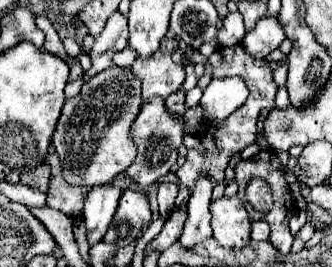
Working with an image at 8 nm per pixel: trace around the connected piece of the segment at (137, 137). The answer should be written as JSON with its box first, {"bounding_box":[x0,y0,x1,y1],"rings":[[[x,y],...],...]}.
{"bounding_box":[125,98,183,188],"rings":[[[151,98],[147,104],[141,106],[139,116],[131,126],[131,140],[137,146],[137,158],[125,172],[137,186],[147,188],[155,184],[161,176],[165,176],[175,164],[177,148],[181,146],[181,140],[183,140],[183,126],[179,118],[167,112],[163,98]]]}

